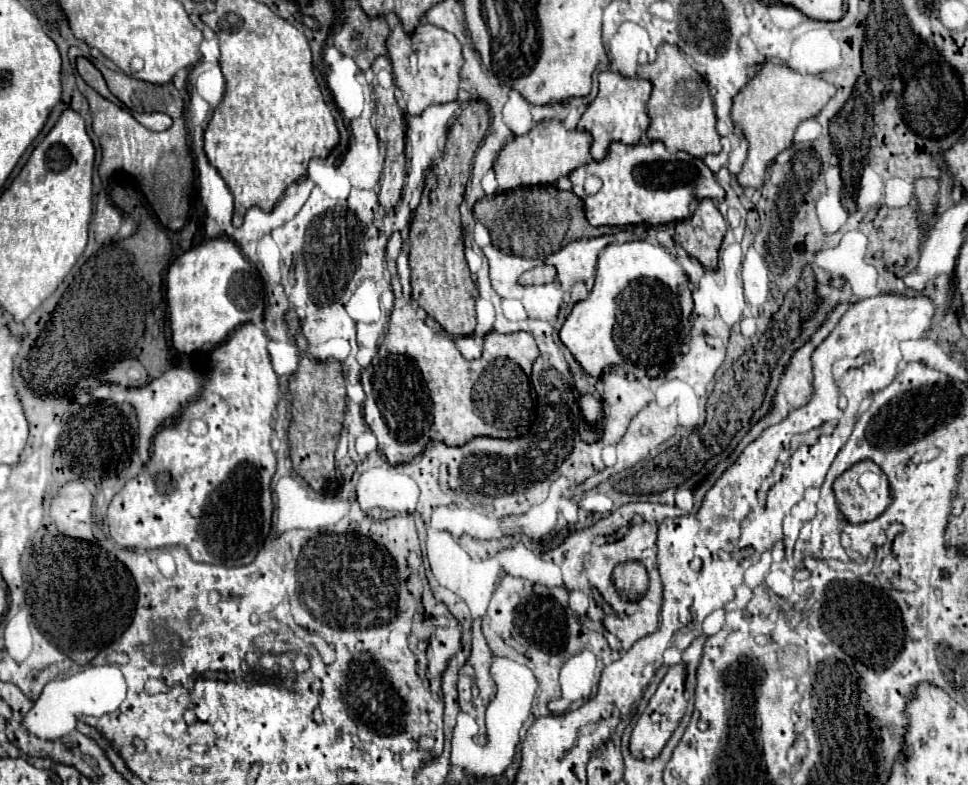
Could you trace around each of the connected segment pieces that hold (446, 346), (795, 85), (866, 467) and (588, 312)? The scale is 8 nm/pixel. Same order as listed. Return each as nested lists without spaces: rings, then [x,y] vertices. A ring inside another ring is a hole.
[[[395,231],[387,243],[387,267],[395,293],[389,331],[375,361],[361,373],[361,385],[365,389],[365,421],[375,433],[387,461],[411,461],[431,439],[447,445],[463,445],[479,435],[507,439],[527,433],[535,403],[529,373],[539,355],[533,335],[501,335],[489,331],[485,335],[483,355],[475,361],[465,361],[453,339],[417,319],[415,309],[403,297],[395,269],[395,259],[402,246],[400,232]]]
[[[767,61],[765,65],[761,65],[761,69],[747,83],[747,87],[739,91],[731,109],[735,123],[739,125],[739,129],[743,131],[749,143],[747,161],[741,173],[737,175],[739,185],[743,189],[761,187],[765,181],[767,167],[783,149],[791,147],[797,125],[809,117],[815,117],[833,95],[835,95],[835,87],[817,75],[801,75],[773,61]]]
[[[861,461],[859,465],[847,469],[841,477],[835,479],[833,491],[843,519],[853,525],[873,521],[891,503],[887,477],[883,477],[883,471],[873,461]],[[863,473],[875,473],[879,477],[879,485],[871,491],[863,489],[863,485],[859,485],[859,477]]]
[[[645,241],[611,243],[599,253],[595,287],[565,319],[559,337],[585,373],[599,377],[605,367],[621,367],[635,377],[657,377],[681,353],[691,329],[689,279],[677,257]]]

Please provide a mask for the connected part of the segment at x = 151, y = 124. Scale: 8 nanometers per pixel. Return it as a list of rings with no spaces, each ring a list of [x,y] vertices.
[[[133,112],[132,115],[139,123],[147,127],[147,129],[151,129],[151,131],[165,131],[173,123],[171,117],[160,112],[153,112],[151,114]]]

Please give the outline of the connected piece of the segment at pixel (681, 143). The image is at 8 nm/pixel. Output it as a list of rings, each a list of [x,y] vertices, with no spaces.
[[[661,45],[657,51],[657,61],[641,65],[637,75],[649,79],[653,83],[653,93],[647,103],[647,113],[651,117],[651,125],[647,129],[647,137],[655,141],[663,141],[671,151],[687,151],[693,157],[705,157],[707,153],[721,151],[721,137],[715,129],[717,117],[713,99],[707,91],[705,79],[691,67],[687,57],[679,51],[677,45]]]

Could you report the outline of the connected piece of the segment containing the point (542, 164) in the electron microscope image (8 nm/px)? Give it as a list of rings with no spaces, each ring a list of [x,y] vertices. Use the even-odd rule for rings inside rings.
[[[547,119],[539,121],[529,133],[513,137],[501,151],[495,161],[495,175],[499,183],[499,191],[515,189],[521,185],[539,185],[539,183],[555,183],[559,177],[569,175],[579,165],[591,161],[589,155],[591,135],[579,129],[565,129],[563,121]]]

